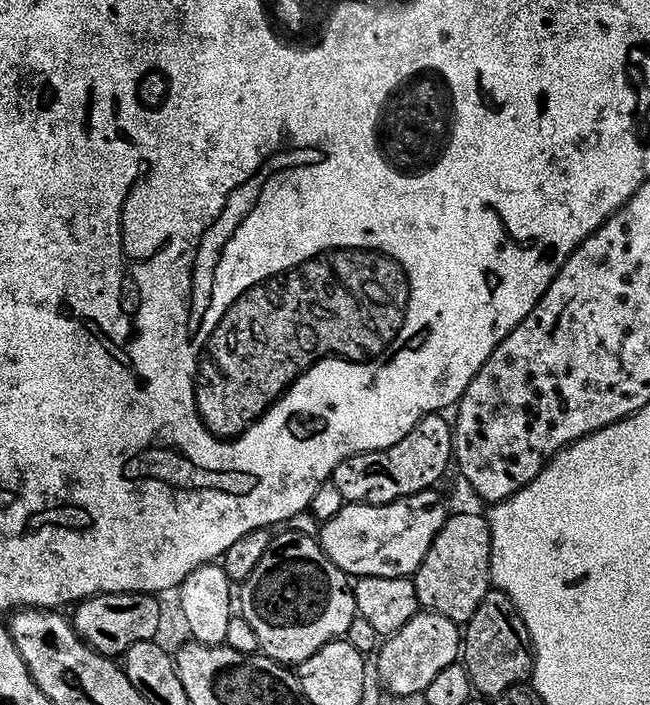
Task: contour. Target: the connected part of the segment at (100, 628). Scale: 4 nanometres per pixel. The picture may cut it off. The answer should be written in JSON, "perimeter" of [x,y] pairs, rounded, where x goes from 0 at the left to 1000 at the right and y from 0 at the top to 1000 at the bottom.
{"perimeter":[[[155,843],[125,855],[123,881],[114,889],[143,919],[160,928],[189,926],[226,908],[240,908],[246,896],[246,857],[234,843]]]}

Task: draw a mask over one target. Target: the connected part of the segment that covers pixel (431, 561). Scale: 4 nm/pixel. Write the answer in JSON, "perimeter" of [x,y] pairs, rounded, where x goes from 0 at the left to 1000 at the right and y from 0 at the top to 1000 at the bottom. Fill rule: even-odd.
{"perimeter":[[[702,743],[692,746],[702,763],[677,756],[658,793],[637,818],[640,841],[646,861],[666,872],[686,875],[703,888],[725,884],[729,871],[740,862],[742,854],[755,844],[757,826],[757,777],[755,759],[748,757],[742,766],[717,766],[702,755]]]}

